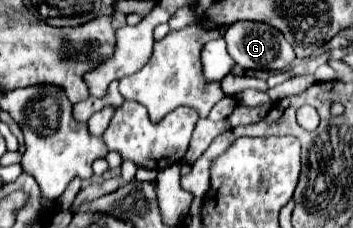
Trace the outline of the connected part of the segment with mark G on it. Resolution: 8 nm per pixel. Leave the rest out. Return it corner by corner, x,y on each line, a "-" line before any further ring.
237,21
227,27
225,33
227,51
233,57
237,65
243,69
265,69
265,71
285,71
295,59
293,47
285,41
283,33
279,33
275,27
267,23
255,23
255,21

